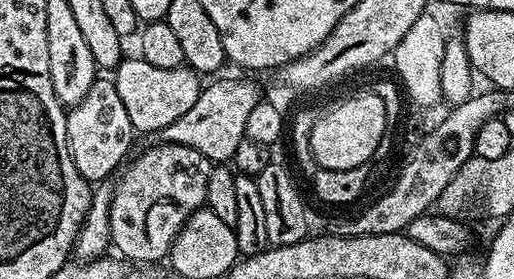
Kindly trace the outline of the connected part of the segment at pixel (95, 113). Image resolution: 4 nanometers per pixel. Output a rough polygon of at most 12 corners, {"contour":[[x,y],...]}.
{"contour":[[114,79],[66,114],[73,166],[110,181],[137,139]]}

